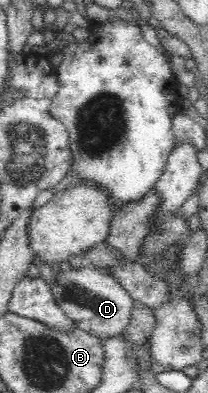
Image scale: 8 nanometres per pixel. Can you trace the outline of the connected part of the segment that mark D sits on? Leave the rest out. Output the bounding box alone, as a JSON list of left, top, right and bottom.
[50,268,134,340]

